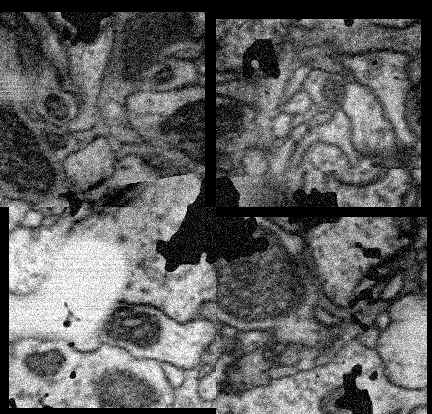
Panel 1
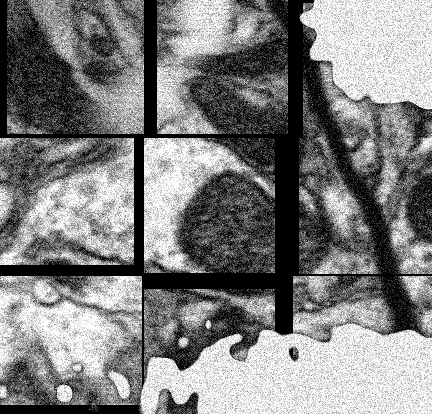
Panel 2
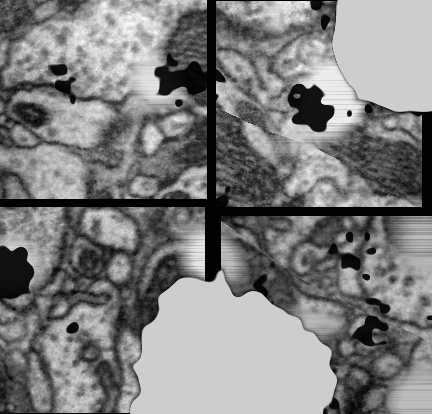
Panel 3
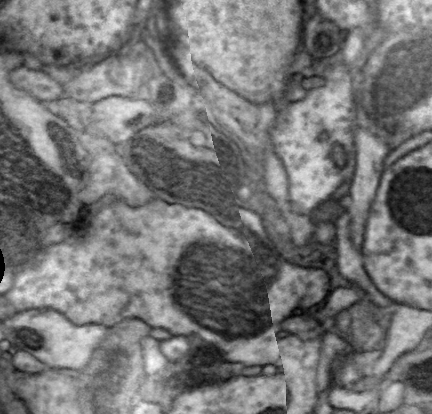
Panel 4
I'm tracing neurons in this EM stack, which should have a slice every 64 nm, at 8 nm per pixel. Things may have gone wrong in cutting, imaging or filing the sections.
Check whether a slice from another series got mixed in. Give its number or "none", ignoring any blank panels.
none

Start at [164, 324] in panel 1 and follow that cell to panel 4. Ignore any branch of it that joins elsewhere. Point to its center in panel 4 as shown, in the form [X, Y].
[46, 334]

